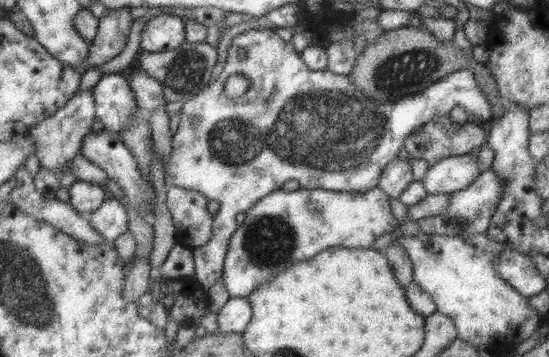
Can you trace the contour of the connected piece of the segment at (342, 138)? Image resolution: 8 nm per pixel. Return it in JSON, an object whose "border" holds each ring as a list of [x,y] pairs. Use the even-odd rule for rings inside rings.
{"border":[[[249,29],[237,35],[230,42],[225,64],[219,75],[197,94],[189,97],[180,108],[180,120],[172,135],[171,153],[164,166],[167,186],[192,189],[208,200],[221,201],[221,225],[217,213],[212,217],[211,238],[192,252],[193,276],[196,282],[206,291],[222,274],[227,244],[235,229],[233,215],[238,212],[245,213],[257,200],[279,190],[290,179],[295,179],[301,187],[307,189],[367,191],[377,185],[383,168],[397,157],[397,152],[404,147],[408,135],[416,132],[428,121],[448,114],[455,106],[463,108],[470,119],[482,123],[489,121],[491,104],[481,94],[474,75],[468,69],[448,73],[425,90],[403,97],[391,105],[377,104],[361,96],[353,88],[347,75],[336,74],[327,69],[310,70],[290,42],[283,42],[273,30]],[[236,51],[245,51],[245,55],[241,56]],[[236,73],[244,75],[251,85],[247,93],[235,99],[227,99],[223,95],[223,86],[227,78]]]}

